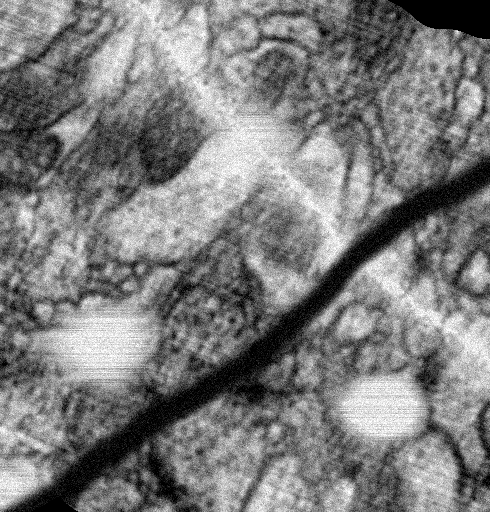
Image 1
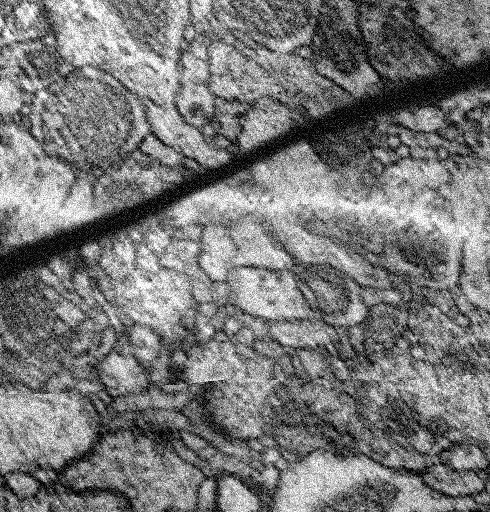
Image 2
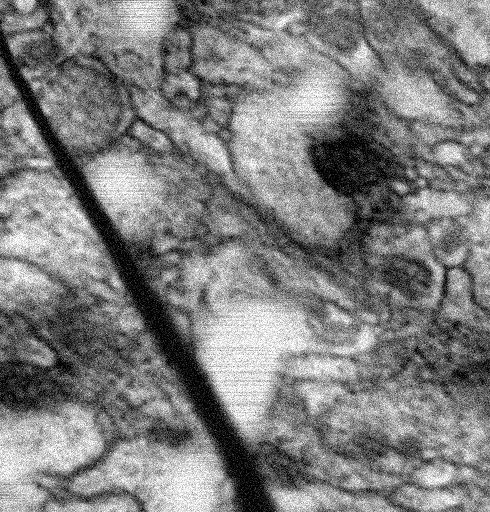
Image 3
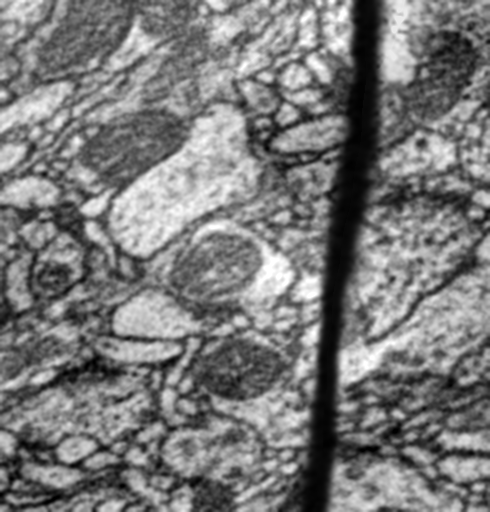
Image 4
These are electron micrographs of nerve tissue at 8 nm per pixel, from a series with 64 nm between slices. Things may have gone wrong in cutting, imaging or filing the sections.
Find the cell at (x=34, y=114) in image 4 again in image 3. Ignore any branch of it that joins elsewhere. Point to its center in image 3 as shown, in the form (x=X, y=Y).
(x=412, y=96)

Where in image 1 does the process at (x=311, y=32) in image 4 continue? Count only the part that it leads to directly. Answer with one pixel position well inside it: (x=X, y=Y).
(x=45, y=314)

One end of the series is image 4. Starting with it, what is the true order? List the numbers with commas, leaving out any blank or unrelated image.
4, 1, 3, 2

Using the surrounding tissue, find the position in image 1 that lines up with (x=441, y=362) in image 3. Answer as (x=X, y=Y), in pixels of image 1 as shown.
(x=355, y=80)

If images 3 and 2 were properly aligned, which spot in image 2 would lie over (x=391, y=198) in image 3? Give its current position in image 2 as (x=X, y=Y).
(x=377, y=170)

